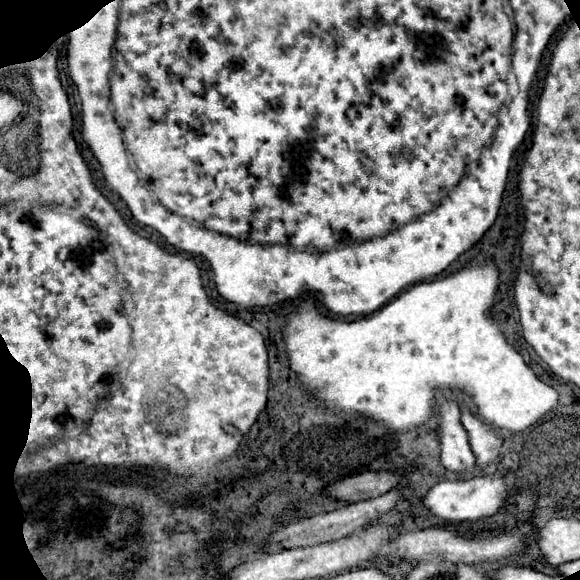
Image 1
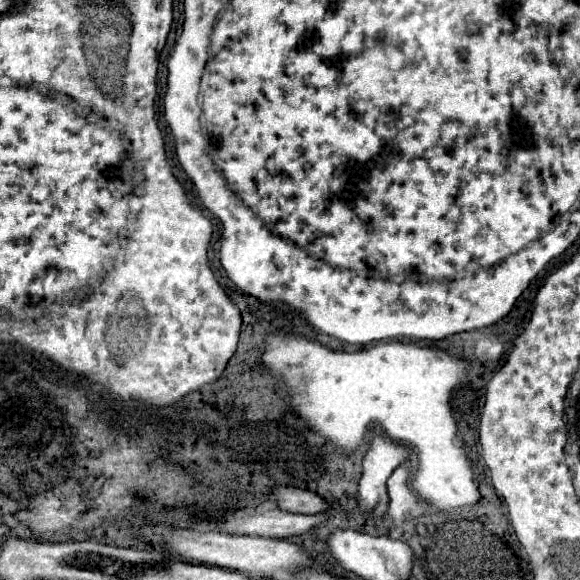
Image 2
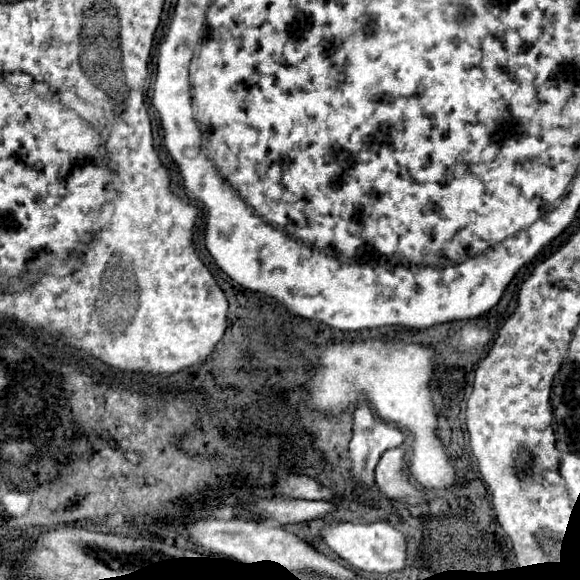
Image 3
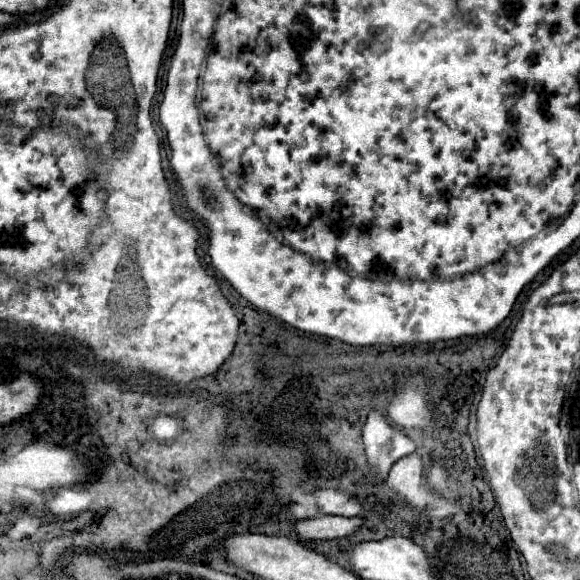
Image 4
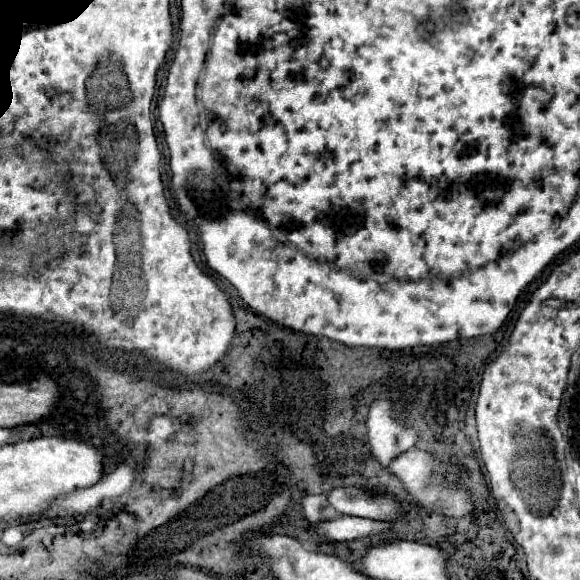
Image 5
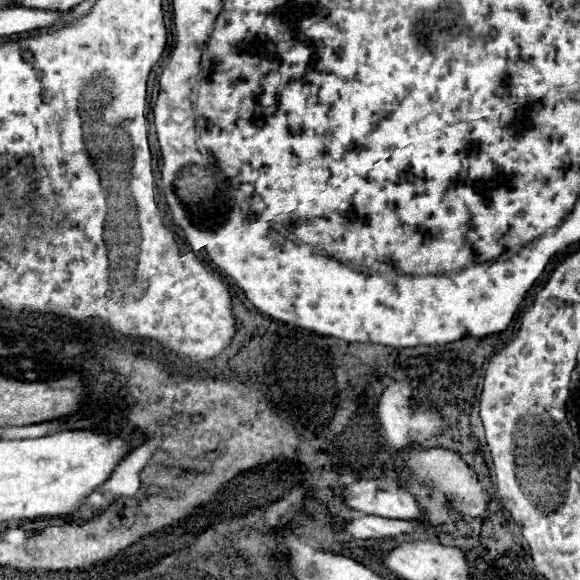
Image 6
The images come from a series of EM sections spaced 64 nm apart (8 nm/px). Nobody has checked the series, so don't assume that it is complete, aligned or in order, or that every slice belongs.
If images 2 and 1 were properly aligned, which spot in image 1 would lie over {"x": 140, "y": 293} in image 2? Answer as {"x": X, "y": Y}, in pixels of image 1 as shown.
{"x": 156, "y": 357}

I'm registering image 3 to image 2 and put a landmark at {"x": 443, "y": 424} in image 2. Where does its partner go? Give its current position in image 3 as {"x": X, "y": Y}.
{"x": 431, "y": 411}

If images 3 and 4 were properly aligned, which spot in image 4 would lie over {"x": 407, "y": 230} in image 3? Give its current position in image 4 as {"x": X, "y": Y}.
{"x": 417, "y": 243}

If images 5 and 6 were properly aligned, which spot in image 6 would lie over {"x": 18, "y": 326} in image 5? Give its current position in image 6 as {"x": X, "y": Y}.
{"x": 12, "y": 329}

